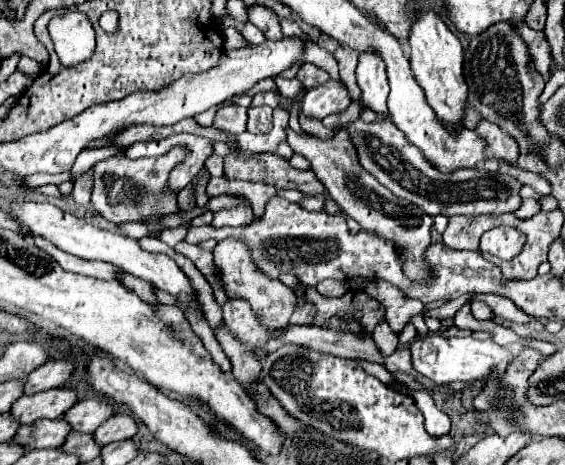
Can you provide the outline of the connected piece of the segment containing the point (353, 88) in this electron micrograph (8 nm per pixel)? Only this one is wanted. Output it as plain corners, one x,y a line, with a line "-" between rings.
340,46
336,52
334,52
334,58
338,60
338,66
340,66
340,78
344,82
344,86
348,88
352,100
358,100
360,98
360,88
356,84
356,64
358,64
358,56
356,52
352,50
346,50
346,46

